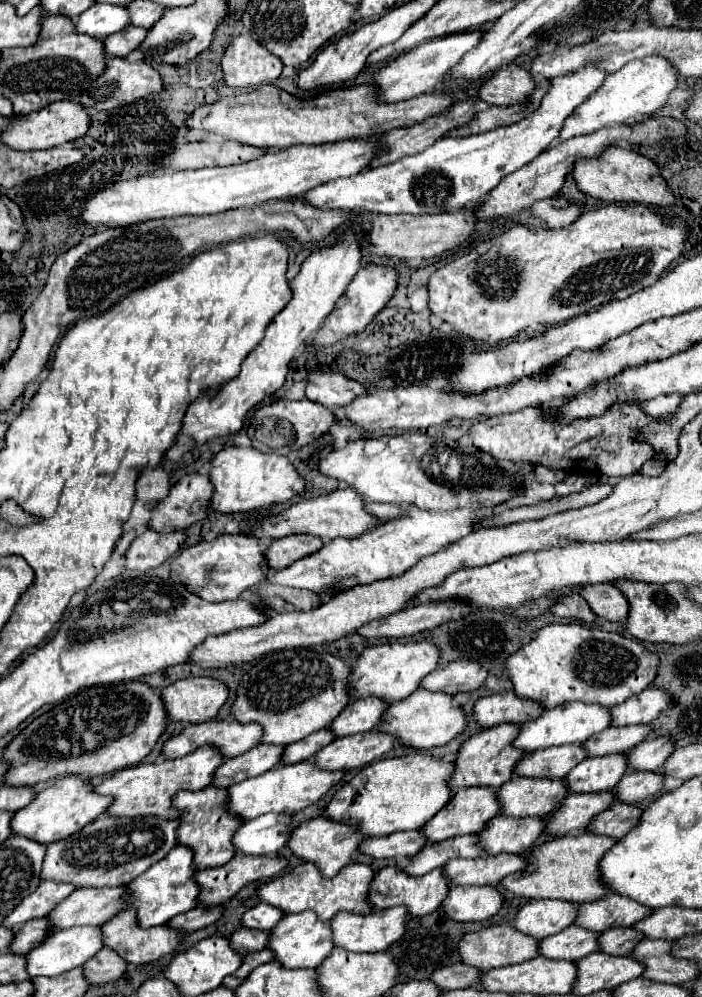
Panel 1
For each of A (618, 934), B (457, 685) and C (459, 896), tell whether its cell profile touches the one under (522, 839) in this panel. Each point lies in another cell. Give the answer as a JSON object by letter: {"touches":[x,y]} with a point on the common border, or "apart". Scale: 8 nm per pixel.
{"A":"apart","B":"apart","C":"apart"}

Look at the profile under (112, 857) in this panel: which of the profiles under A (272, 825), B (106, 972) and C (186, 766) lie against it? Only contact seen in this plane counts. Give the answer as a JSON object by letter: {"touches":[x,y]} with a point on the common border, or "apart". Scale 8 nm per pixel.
{"A":"apart","B":"apart","C":{"touches":[142,816]}}

